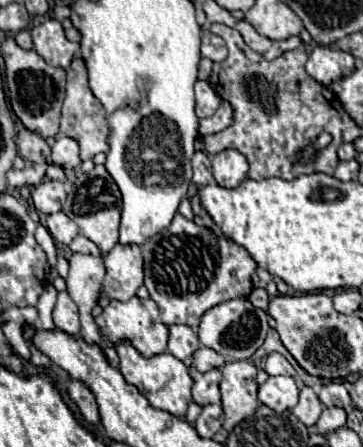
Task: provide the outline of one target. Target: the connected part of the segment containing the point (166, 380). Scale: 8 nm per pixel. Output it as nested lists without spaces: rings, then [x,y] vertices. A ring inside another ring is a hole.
[[[118,342],[116,352],[120,356],[120,372],[126,378],[126,382],[134,384],[148,398],[148,402],[154,408],[166,410],[166,412],[170,412],[174,416],[184,416],[186,414],[186,408],[188,408],[190,400],[192,400],[190,398],[192,378],[190,378],[188,368],[178,358],[174,358],[170,352],[146,358],[130,342]]]

